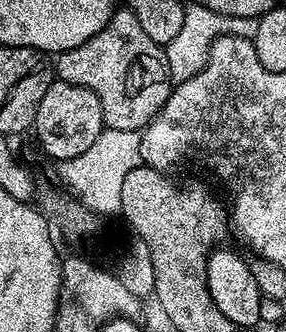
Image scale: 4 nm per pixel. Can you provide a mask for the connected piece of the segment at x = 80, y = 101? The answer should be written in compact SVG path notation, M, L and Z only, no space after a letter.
M54 80L41 99L41 107L37 107L33 134L39 145L52 157L55 163L77 158L88 151L104 131L101 99L93 95L85 87L77 87L73 83Z

